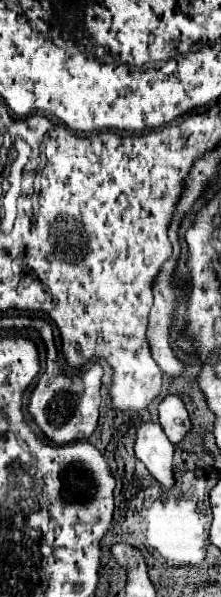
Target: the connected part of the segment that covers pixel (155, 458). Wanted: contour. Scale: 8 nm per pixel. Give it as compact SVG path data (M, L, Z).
M147 421L137 429L135 455L149 469L149 473L167 489L175 485L173 453L175 447L169 443L159 423Z

